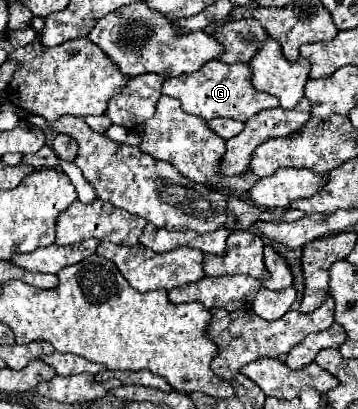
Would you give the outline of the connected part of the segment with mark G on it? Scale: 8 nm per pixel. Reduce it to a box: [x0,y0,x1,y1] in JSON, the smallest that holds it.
[162,61,278,121]

